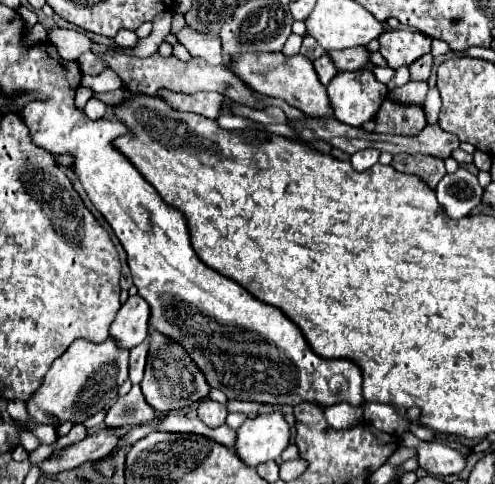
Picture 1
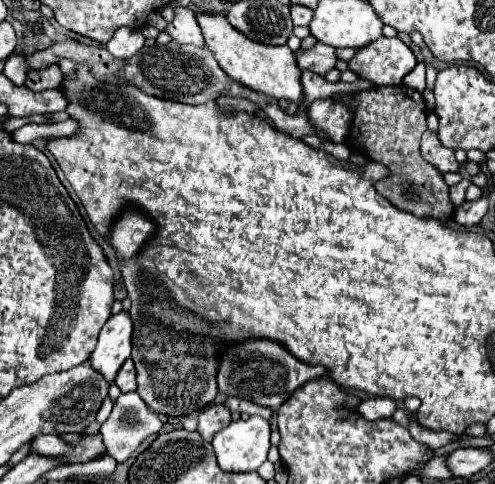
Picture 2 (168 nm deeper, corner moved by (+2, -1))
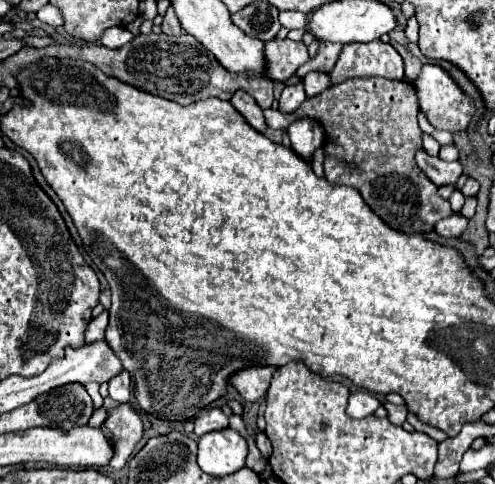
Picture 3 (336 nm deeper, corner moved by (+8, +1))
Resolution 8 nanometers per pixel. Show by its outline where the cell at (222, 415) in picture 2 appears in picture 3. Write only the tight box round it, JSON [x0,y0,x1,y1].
[194,408,228,436]

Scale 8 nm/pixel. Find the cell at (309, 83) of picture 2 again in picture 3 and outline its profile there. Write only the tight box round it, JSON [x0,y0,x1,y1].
[278,82,306,114]

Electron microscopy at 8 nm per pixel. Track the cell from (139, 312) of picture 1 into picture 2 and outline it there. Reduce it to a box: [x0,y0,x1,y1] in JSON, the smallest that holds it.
[90,310,134,382]

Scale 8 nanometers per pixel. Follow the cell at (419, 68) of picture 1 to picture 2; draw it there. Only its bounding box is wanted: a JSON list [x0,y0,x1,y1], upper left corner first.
[402,62,426,92]

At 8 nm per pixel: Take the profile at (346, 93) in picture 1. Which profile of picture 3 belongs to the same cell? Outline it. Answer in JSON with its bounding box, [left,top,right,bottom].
[288,118,324,162]

